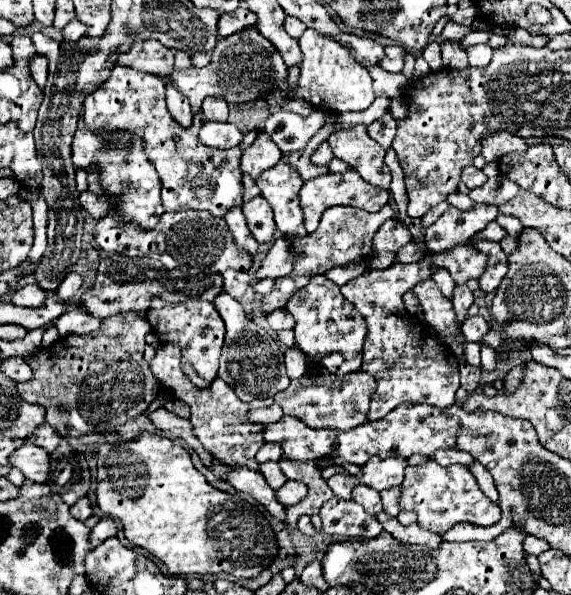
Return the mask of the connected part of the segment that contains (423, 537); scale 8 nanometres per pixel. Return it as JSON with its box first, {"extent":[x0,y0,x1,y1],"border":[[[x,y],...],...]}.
{"extent":[376,512,444,548],"border":[[[380,512],[376,516],[380,520],[380,524],[384,526],[386,532],[390,532],[396,540],[400,542],[410,542],[410,544],[422,544],[422,546],[428,546],[428,548],[438,548],[444,540],[430,532],[430,530],[424,530],[420,528],[418,524],[412,524],[412,526],[402,526],[396,518],[390,518],[386,512]]]}

